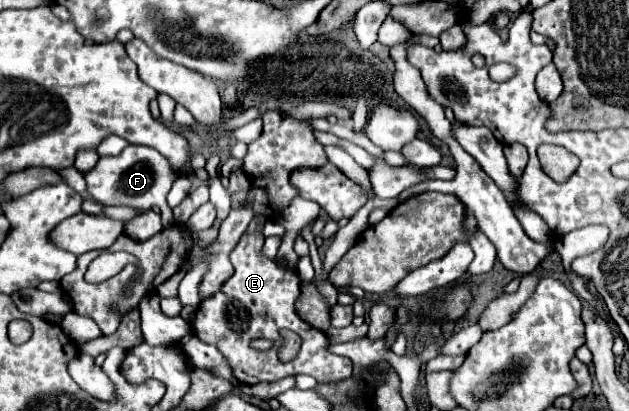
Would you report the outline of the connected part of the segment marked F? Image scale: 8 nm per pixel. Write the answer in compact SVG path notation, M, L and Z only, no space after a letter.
M130 144L118 156L100 158L96 168L84 174L84 178L90 196L104 206L132 206L140 212L158 206L162 210L162 216L170 216L170 208L166 208L166 194L170 192L178 174L160 152L148 146Z

